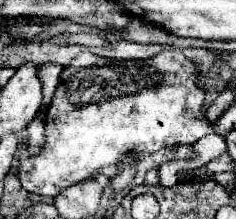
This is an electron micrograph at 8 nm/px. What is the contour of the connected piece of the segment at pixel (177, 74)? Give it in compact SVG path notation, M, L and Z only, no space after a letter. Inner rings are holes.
M82 52L76 56L62 72L62 82L58 84L50 108L46 112L46 144L42 152L32 158L26 152L28 138L24 136L20 144L24 148L18 152L20 160L20 182L22 188L32 194L56 196L64 188L88 180L94 172L106 166L122 162L122 156L130 154L138 160L146 154L154 154L162 148L174 144L194 144L202 136L216 134L214 122L204 116L206 90L194 80L198 68L180 52L160 52L146 60L110 60L100 58L92 52Z

